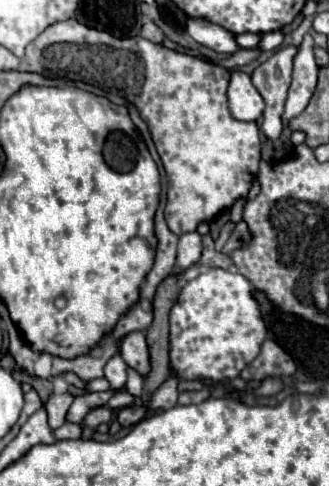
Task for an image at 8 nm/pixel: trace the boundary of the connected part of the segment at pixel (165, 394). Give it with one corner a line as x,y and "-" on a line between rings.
172,373
170,379
152,395
150,399
150,407
152,409
172,409
176,405
176,399
178,399
178,391
176,391
176,385
178,385
178,379
176,375

